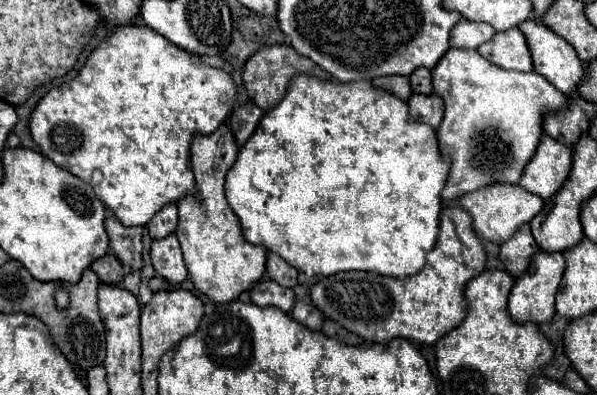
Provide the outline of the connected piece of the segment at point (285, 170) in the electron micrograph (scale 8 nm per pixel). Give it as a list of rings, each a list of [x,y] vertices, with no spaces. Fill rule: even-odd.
[[[297,75],[283,101],[267,111],[261,119],[261,127],[253,133],[253,139],[245,143],[245,147],[237,155],[237,163],[229,169],[225,191],[227,201],[233,213],[239,217],[243,237],[251,241],[253,245],[263,245],[267,251],[273,251],[281,255],[287,263],[291,263],[295,269],[303,271],[307,277],[311,275],[333,275],[339,271],[371,271],[387,277],[405,279],[409,275],[419,273],[427,263],[427,253],[435,247],[437,235],[439,235],[439,215],[441,215],[441,193],[447,183],[451,169],[449,157],[441,155],[437,133],[433,127],[417,123],[409,115],[409,107],[405,101],[397,99],[395,95],[389,95],[387,91],[381,91],[373,87],[369,81],[353,81],[353,83],[337,83],[337,81],[321,81],[311,75]]]

